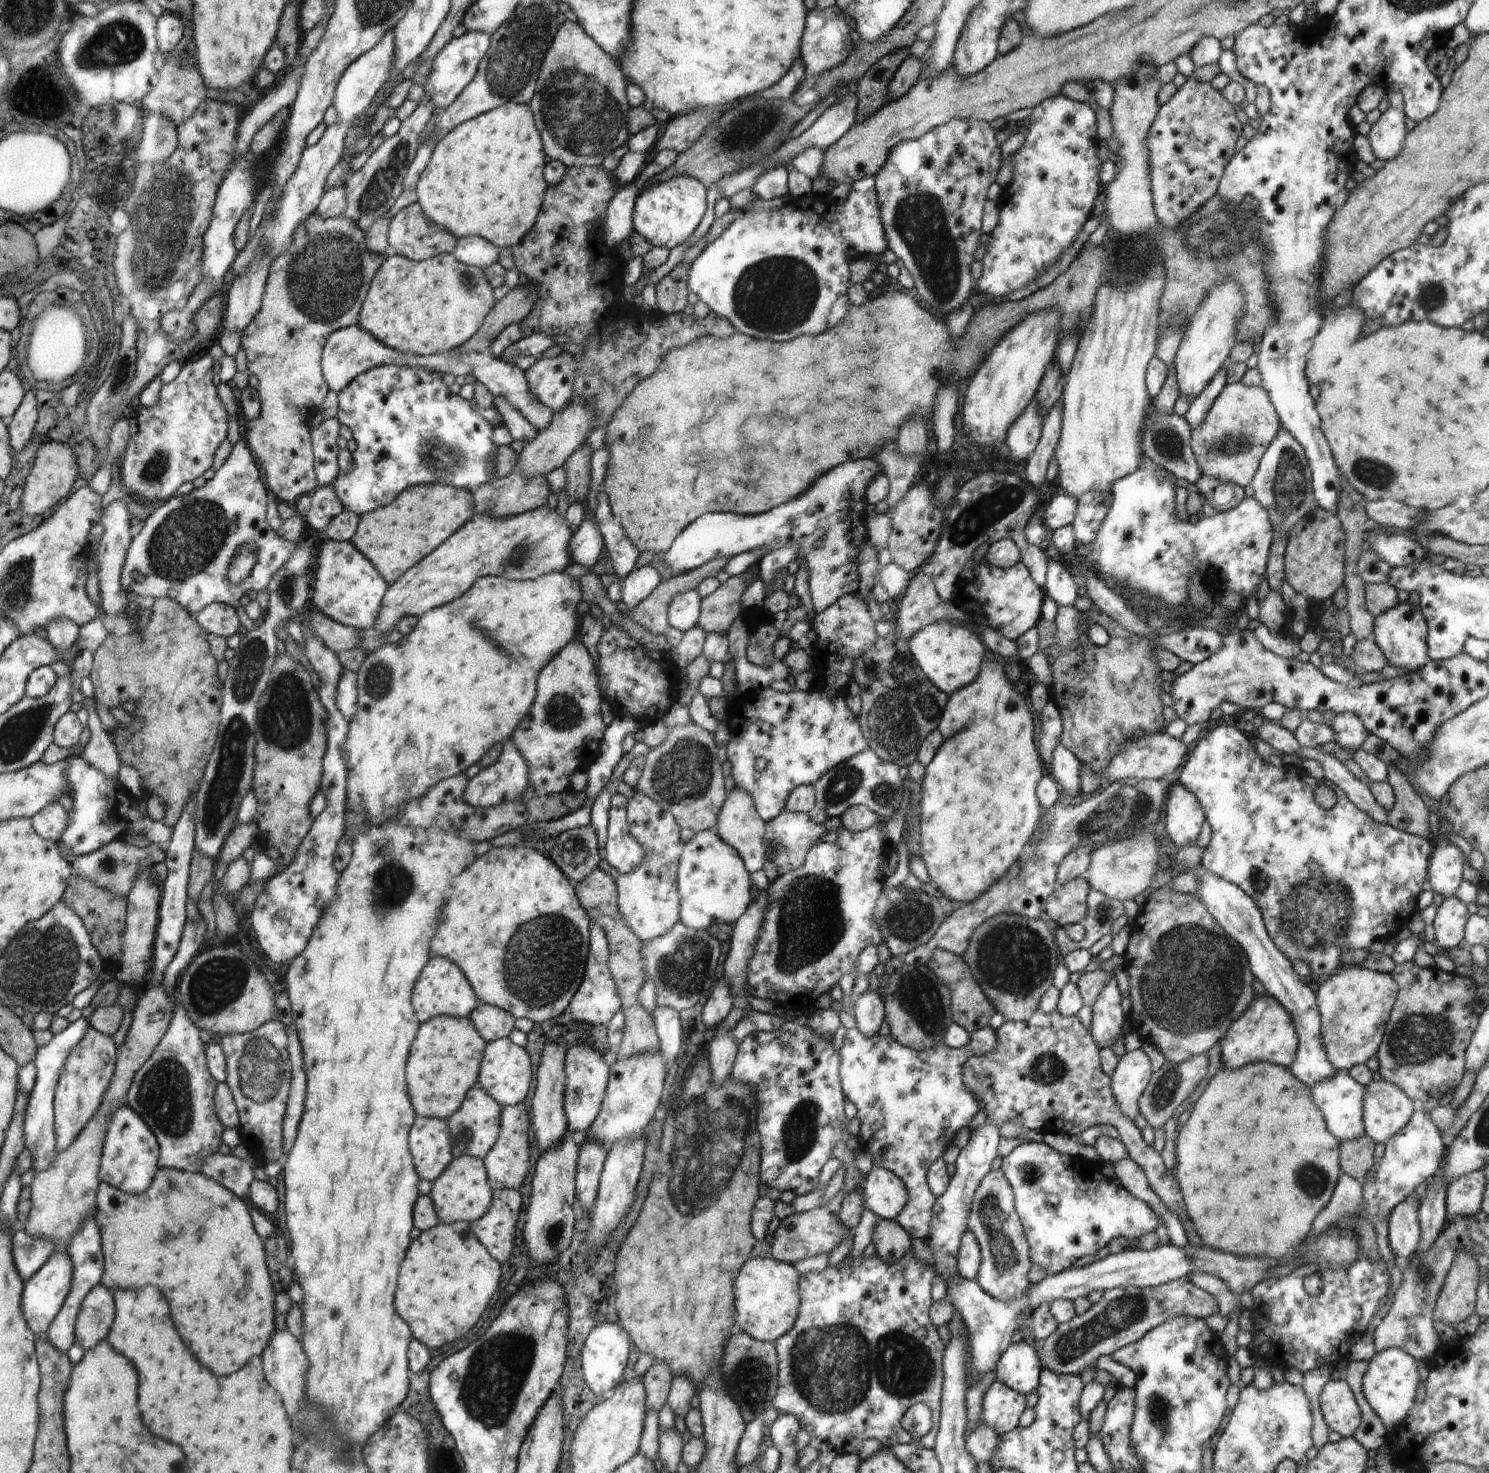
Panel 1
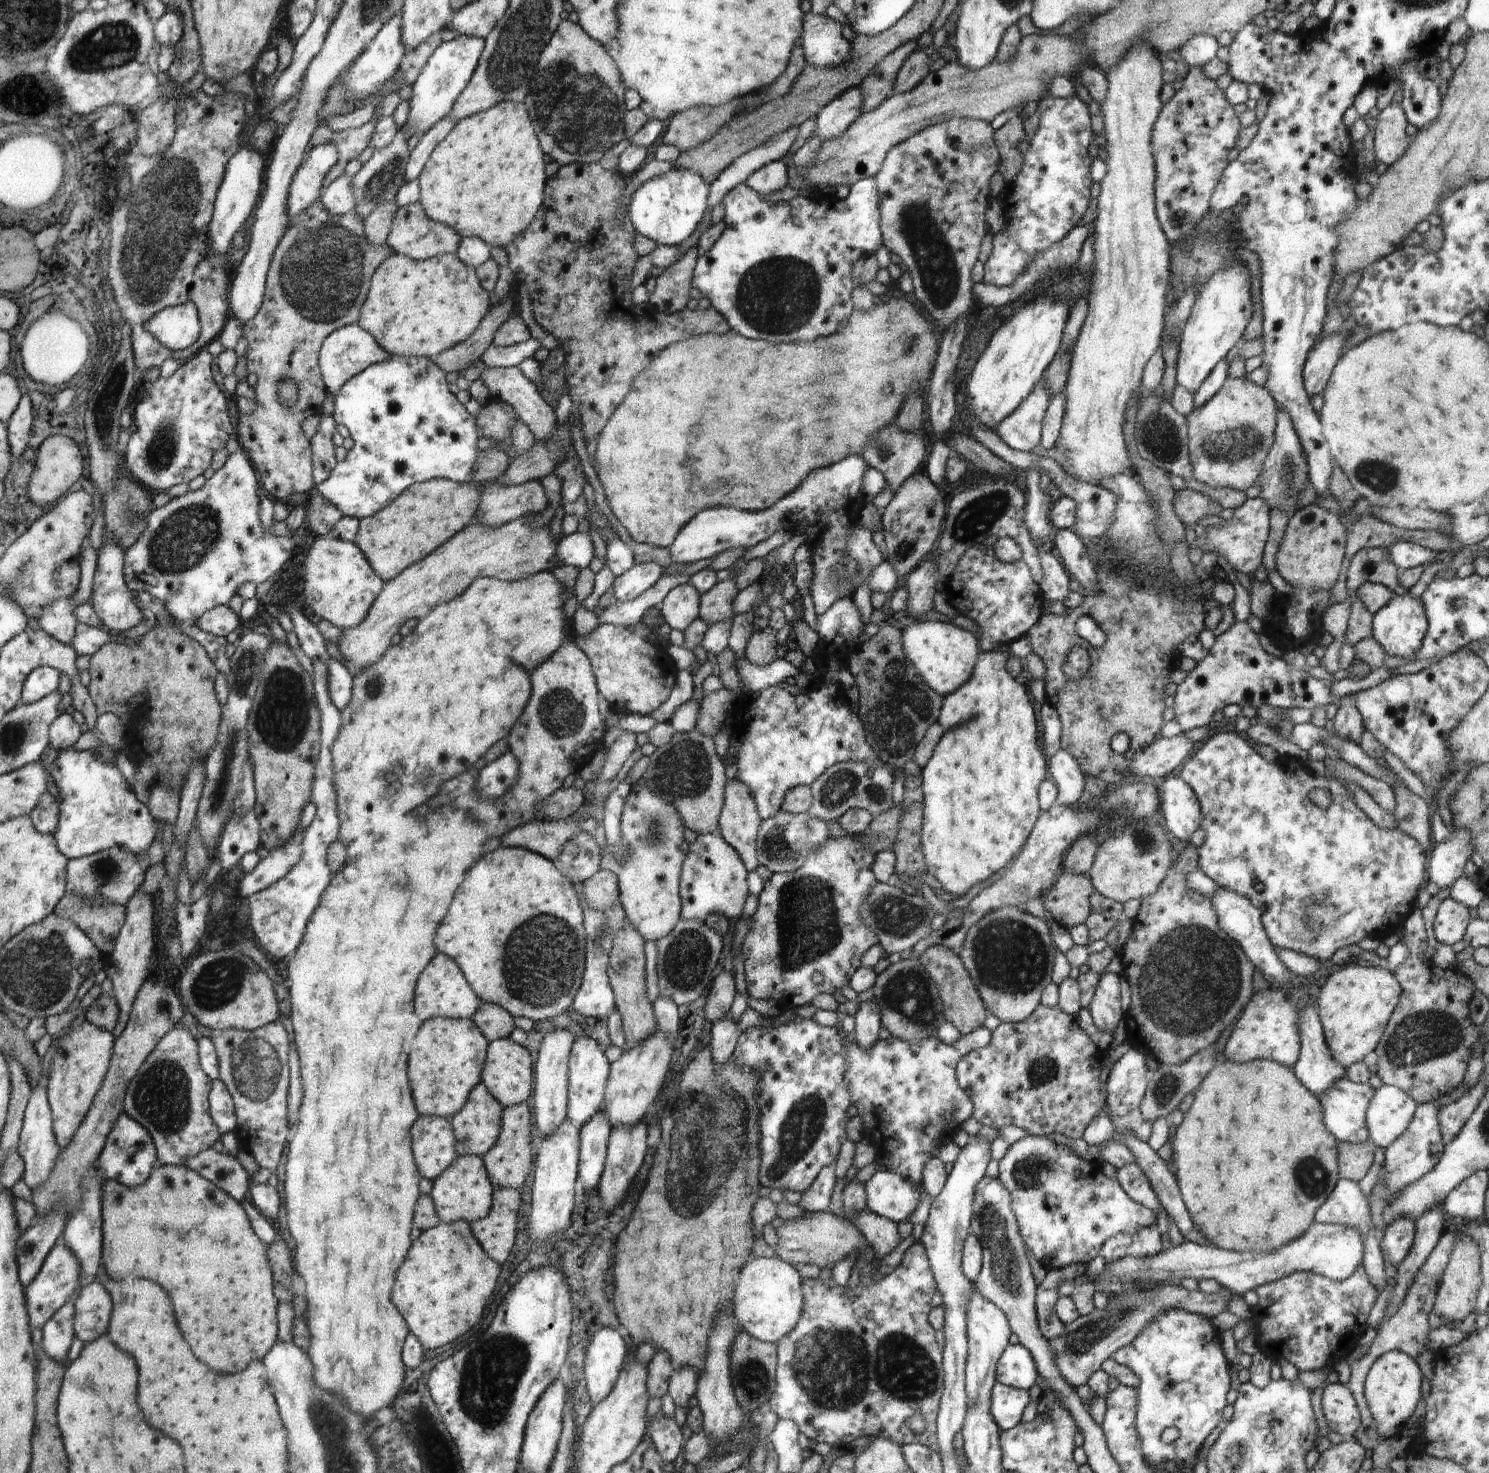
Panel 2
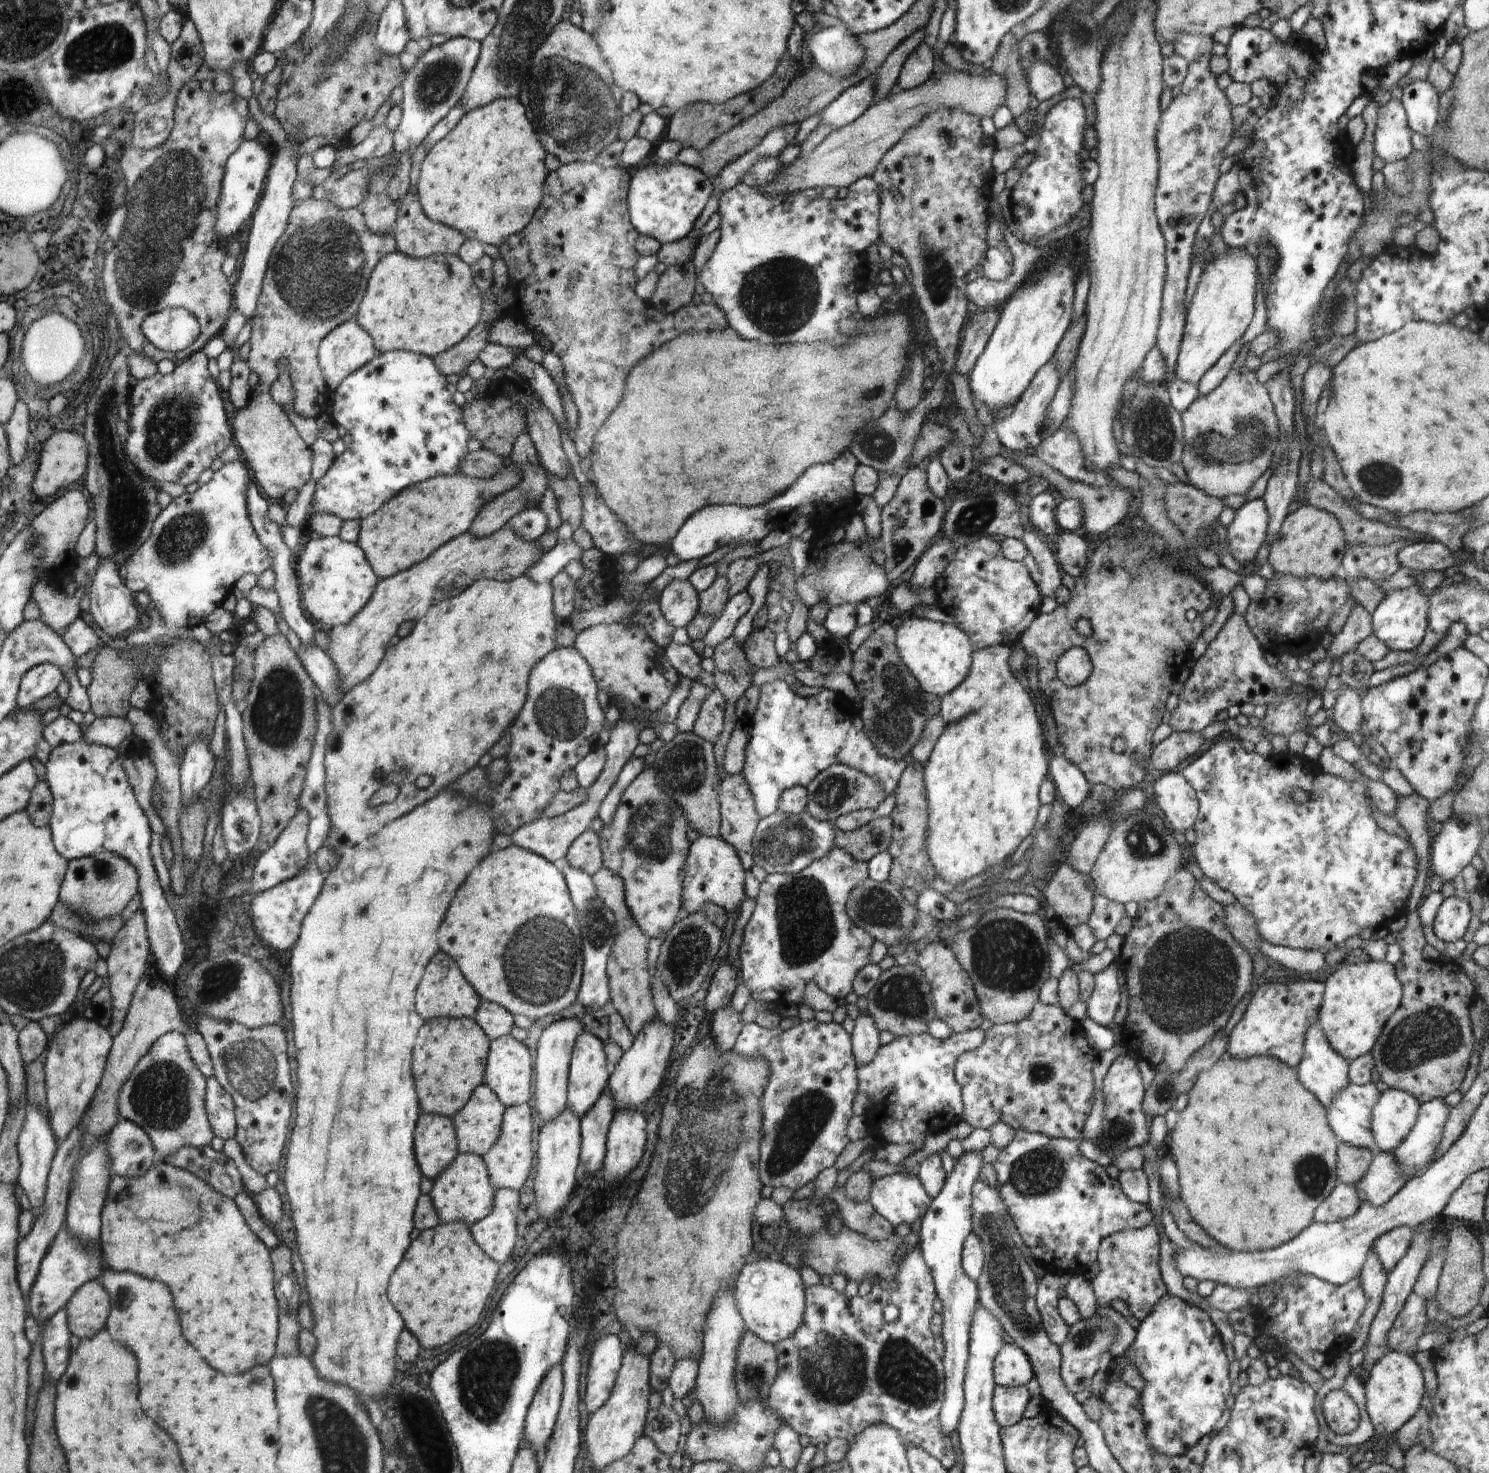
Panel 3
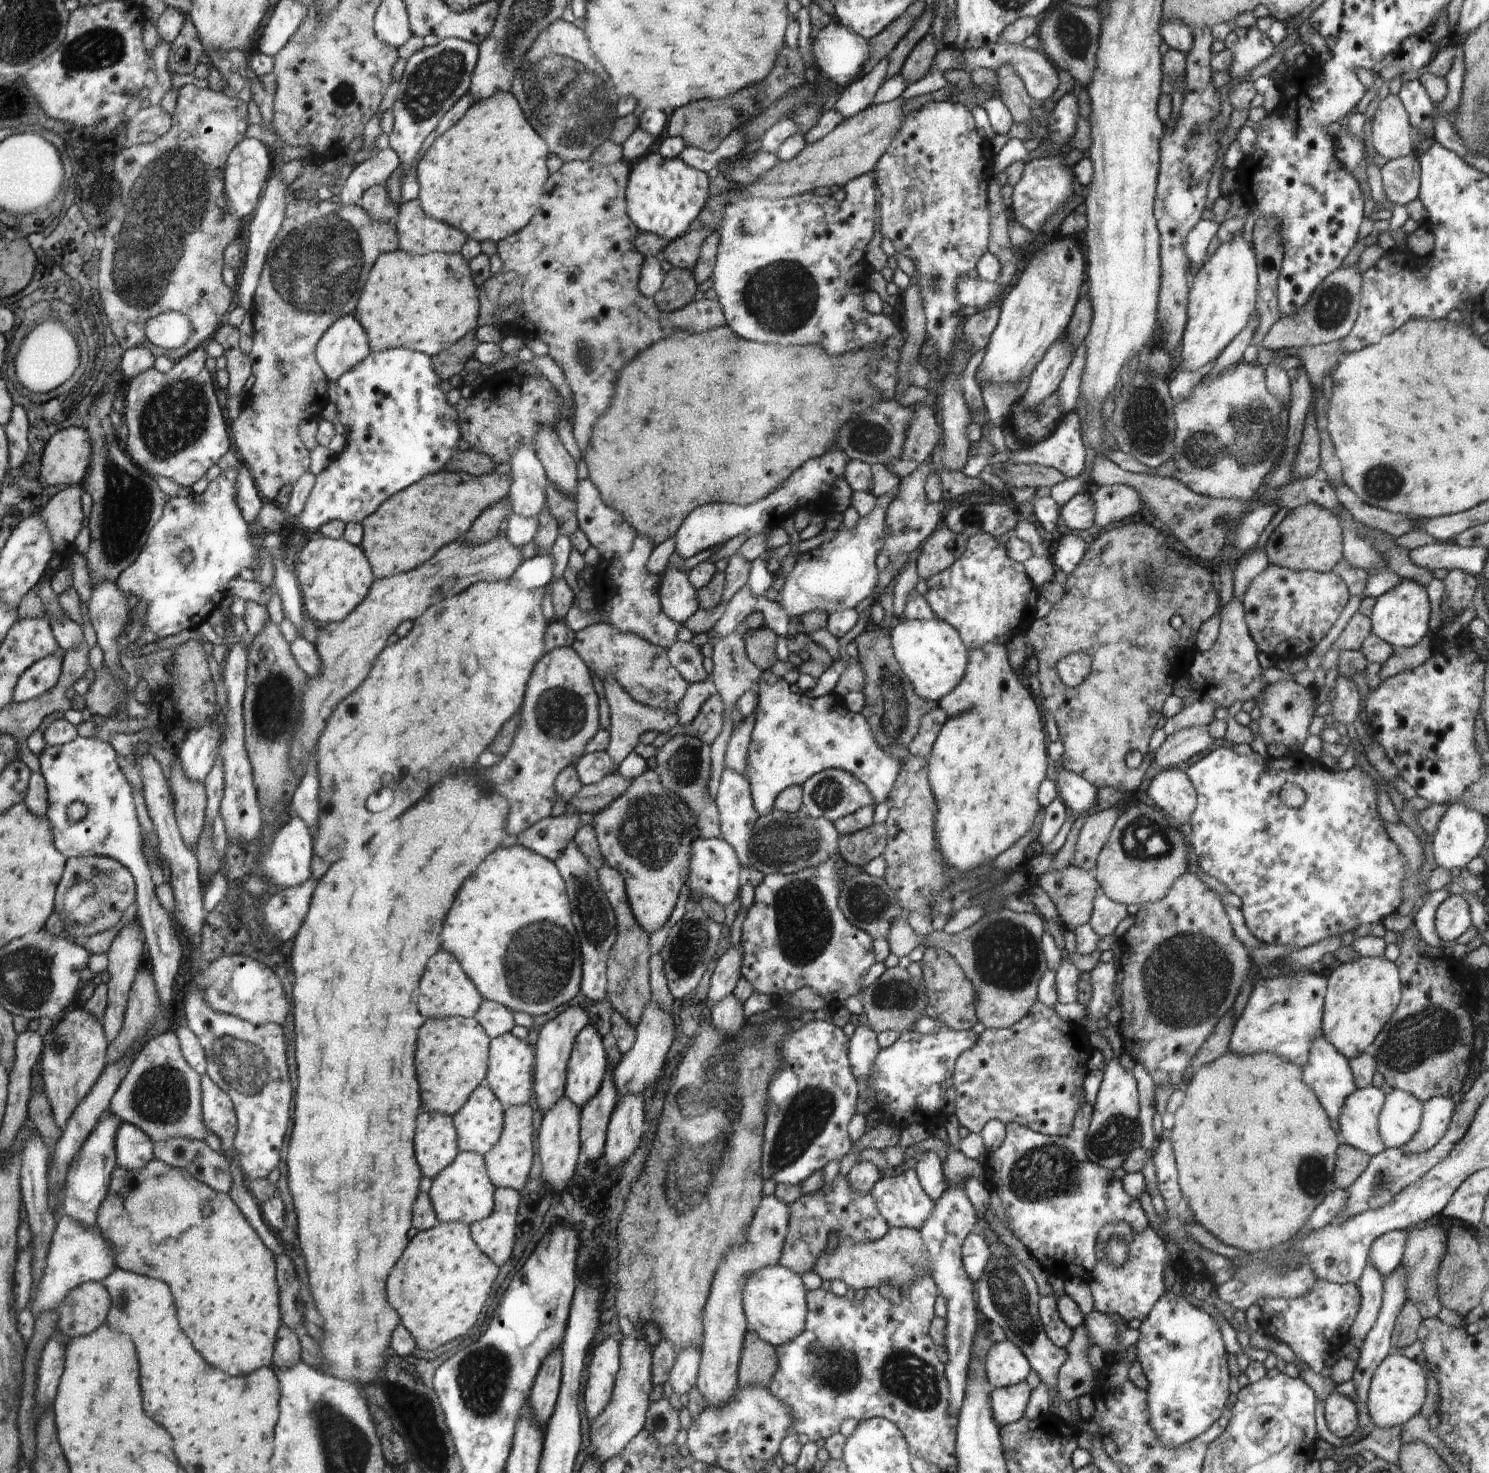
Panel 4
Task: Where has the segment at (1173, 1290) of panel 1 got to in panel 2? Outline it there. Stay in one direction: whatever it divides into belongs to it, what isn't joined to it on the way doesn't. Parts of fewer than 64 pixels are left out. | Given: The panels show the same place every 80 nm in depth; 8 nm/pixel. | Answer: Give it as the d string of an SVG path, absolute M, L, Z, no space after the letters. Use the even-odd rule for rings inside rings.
M1165 1283L1152 1291L1111 1296L1106 1310L1095 1308L1086 1316L1079 1315L1074 1323L1064 1325L1060 1336L1050 1341L1051 1348L1055 1351L1055 1363L1064 1380L1076 1390L1078 1386L1087 1384L1090 1376L1099 1370L1106 1358L1109 1358L1115 1350L1126 1346L1162 1311L1184 1309L1211 1319L1222 1311L1228 1311L1227 1306L1230 1304L1231 1294L1233 1293L1224 1288L1216 1294L1204 1294L1200 1290L1190 1291L1183 1286L1174 1288Z

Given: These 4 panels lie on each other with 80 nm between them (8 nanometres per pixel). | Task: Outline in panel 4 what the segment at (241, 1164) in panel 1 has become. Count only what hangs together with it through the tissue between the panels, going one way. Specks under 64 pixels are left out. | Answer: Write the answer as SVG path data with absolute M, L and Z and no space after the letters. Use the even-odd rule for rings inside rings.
M176 1138L167 1143L155 1142L156 1158L172 1167L187 1169L197 1180L216 1192L229 1193L232 1188L230 1162L215 1152L207 1142Z

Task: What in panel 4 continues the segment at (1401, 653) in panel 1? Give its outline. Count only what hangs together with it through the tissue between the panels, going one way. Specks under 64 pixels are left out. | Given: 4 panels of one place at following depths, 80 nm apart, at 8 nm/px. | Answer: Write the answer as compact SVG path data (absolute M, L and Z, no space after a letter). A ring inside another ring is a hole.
M1403 579L1395 588L1377 598L1369 617L1372 621L1371 633L1388 642L1393 648L1412 648L1428 634L1430 615L1427 588L1420 582Z

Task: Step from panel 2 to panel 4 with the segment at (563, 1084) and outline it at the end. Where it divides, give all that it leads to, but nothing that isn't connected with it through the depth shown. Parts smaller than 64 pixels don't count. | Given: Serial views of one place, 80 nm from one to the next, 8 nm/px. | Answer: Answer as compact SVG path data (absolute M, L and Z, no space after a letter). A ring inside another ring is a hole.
M570 1007L560 1016L546 1022L537 1037L535 1092L538 1105L543 1112L552 1108L564 1098L568 1062L574 1048L576 1036L588 1025L588 1014L580 1007Z

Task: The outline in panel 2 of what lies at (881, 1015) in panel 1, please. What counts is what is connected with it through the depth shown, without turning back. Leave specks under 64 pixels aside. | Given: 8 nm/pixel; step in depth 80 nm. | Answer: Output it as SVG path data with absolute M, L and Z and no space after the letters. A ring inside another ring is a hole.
M862 1003L854 1015L855 1029L852 1031L855 1034L855 1040L864 1049L871 1049L878 1043L878 1032L882 1027L880 1012L876 1003Z

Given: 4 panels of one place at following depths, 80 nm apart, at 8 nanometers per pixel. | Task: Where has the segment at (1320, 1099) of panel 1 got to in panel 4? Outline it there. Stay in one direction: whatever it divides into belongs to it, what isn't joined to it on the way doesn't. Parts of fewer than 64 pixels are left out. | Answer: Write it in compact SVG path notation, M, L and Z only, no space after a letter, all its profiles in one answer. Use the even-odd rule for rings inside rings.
M1373 1085L1356 1088L1346 1100L1344 1108L1333 1123L1341 1143L1352 1146L1370 1157L1385 1150L1378 1132L1378 1116L1384 1105L1385 1094Z

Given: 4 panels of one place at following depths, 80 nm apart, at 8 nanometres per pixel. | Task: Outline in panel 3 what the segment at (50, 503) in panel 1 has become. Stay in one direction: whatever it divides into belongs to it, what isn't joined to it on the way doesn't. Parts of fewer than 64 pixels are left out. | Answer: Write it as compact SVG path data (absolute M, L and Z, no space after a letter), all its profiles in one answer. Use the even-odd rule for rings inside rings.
M62 431L55 433L46 441L41 465L34 481L35 494L38 497L58 494L62 488L70 488L76 482L83 483L89 471L91 450L85 435L76 431Z

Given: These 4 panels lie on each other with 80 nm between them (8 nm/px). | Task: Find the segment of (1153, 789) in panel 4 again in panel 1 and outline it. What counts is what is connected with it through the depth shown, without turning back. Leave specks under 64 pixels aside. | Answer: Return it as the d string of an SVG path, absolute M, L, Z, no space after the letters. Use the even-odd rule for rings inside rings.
M1182 783L1169 786L1164 829L1179 849L1196 844L1205 814L1198 799Z

